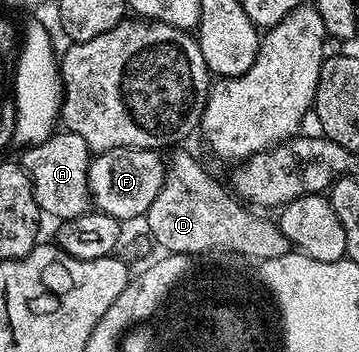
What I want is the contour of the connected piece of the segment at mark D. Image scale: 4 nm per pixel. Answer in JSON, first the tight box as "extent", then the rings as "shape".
{"extent":[145,147,289,263],"shape":[[[175,147],[170,150],[169,156],[165,161],[165,172],[163,175],[163,186],[161,191],[157,191],[157,199],[149,207],[145,214],[147,221],[146,232],[152,242],[159,245],[168,254],[186,253],[188,255],[211,255],[216,249],[219,253],[240,253],[243,259],[254,259],[262,263],[280,257],[289,252],[289,242],[285,235],[280,231],[278,224],[274,220],[266,221],[263,217],[258,217],[239,197],[232,195],[228,190],[222,189],[213,178],[207,174],[207,169],[190,153],[187,147]]]}

